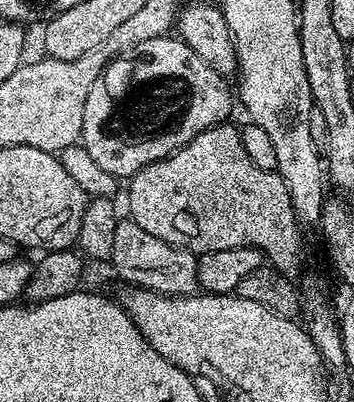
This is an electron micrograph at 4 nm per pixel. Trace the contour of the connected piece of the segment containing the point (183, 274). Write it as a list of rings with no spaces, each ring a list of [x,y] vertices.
[[[125,217],[115,229],[115,249],[111,260],[121,270],[122,280],[175,295],[191,295],[198,290],[198,256],[183,247],[163,241],[143,229],[132,217]]]

